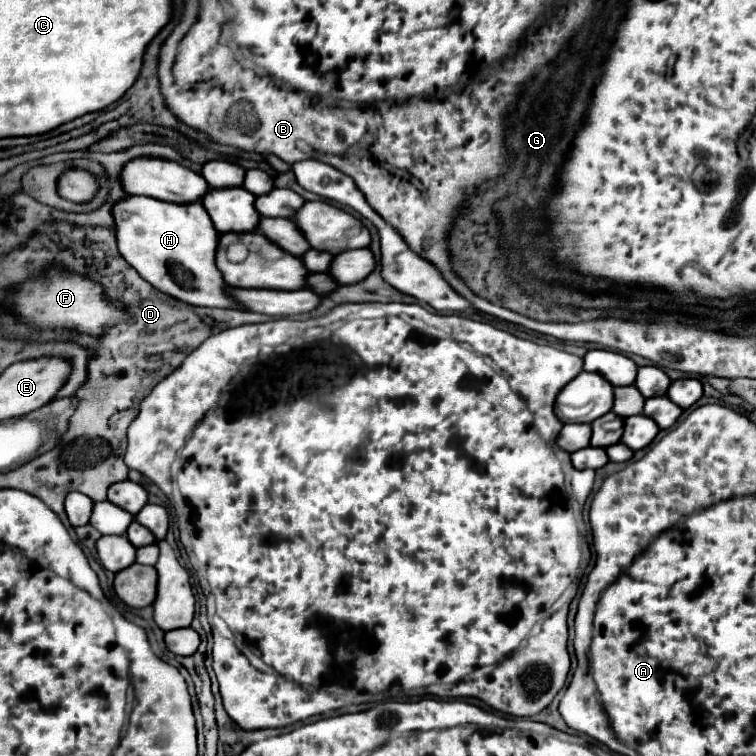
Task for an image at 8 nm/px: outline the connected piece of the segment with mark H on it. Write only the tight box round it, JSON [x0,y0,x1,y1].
[113,197,245,311]

